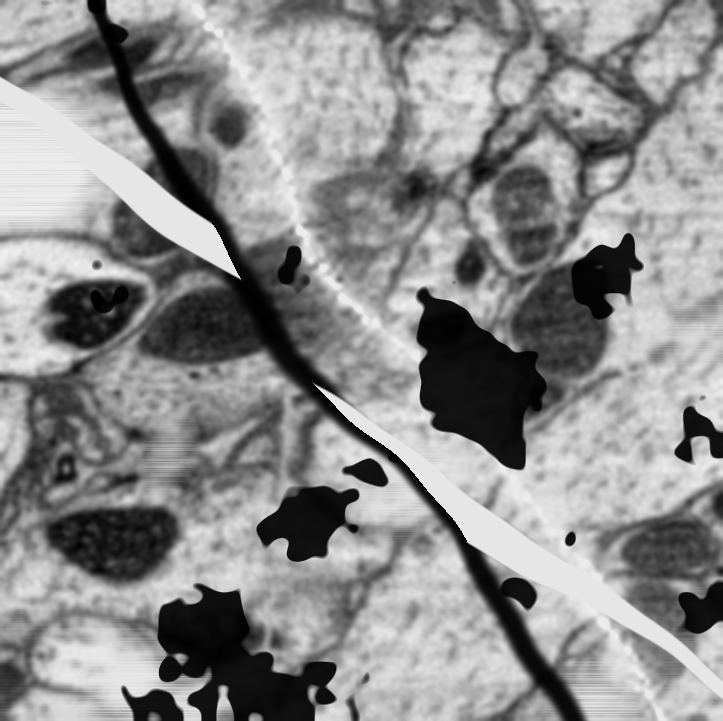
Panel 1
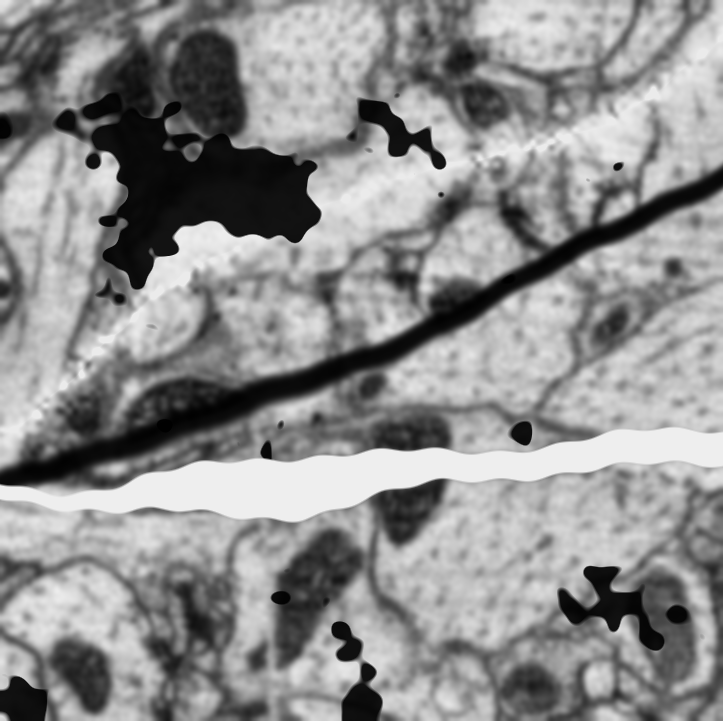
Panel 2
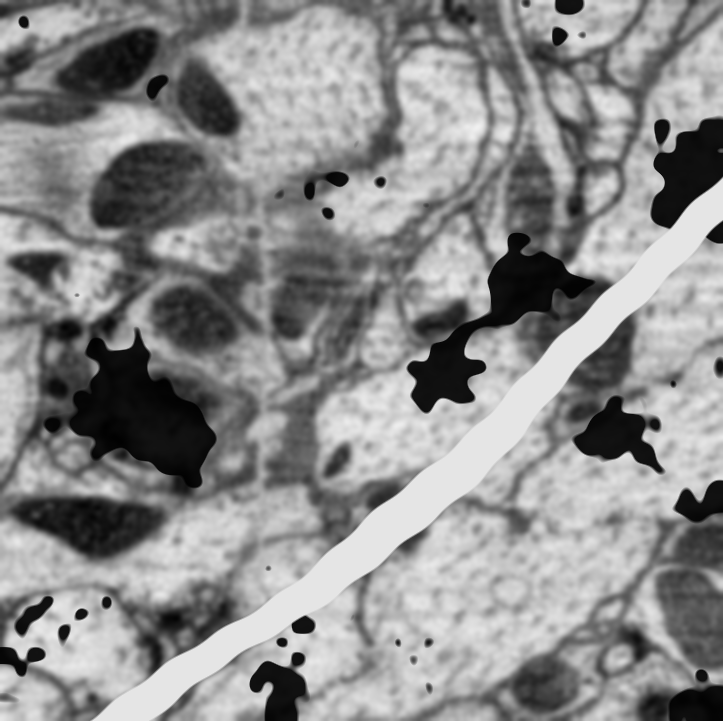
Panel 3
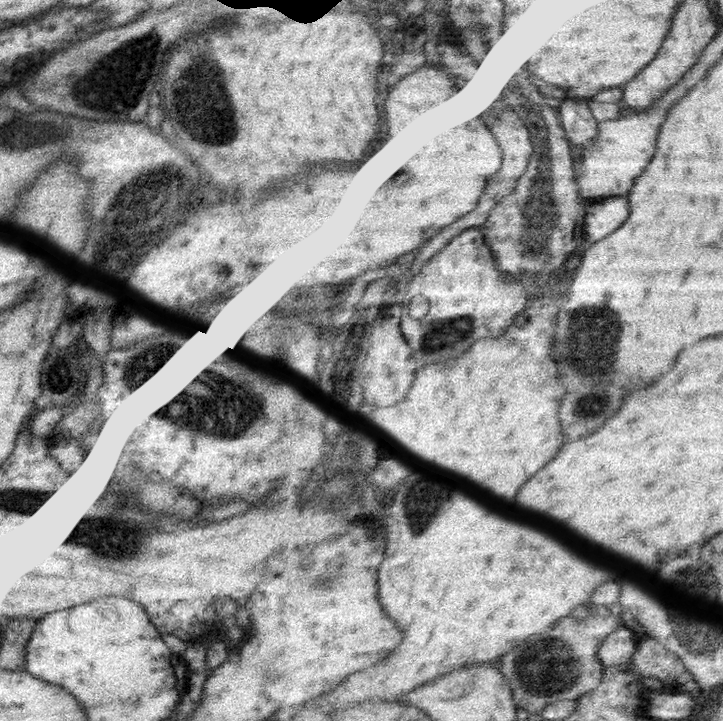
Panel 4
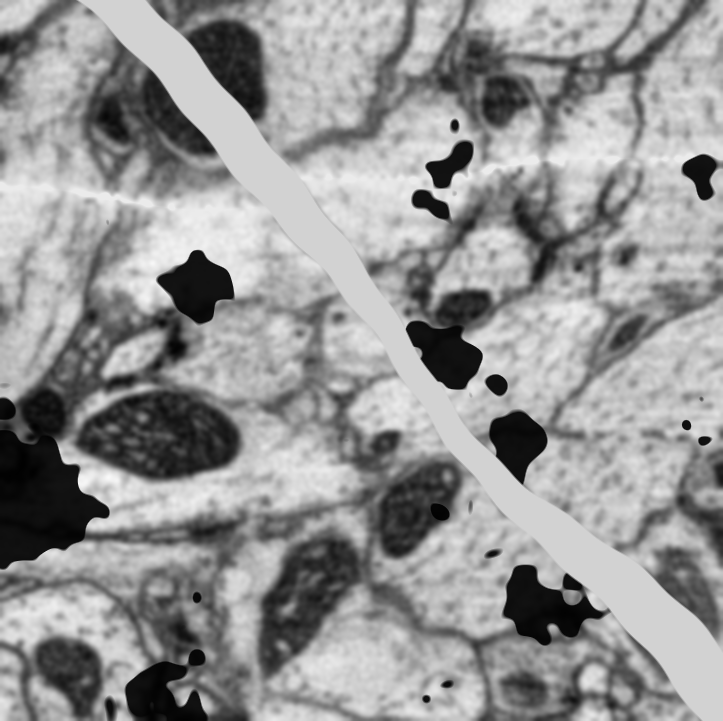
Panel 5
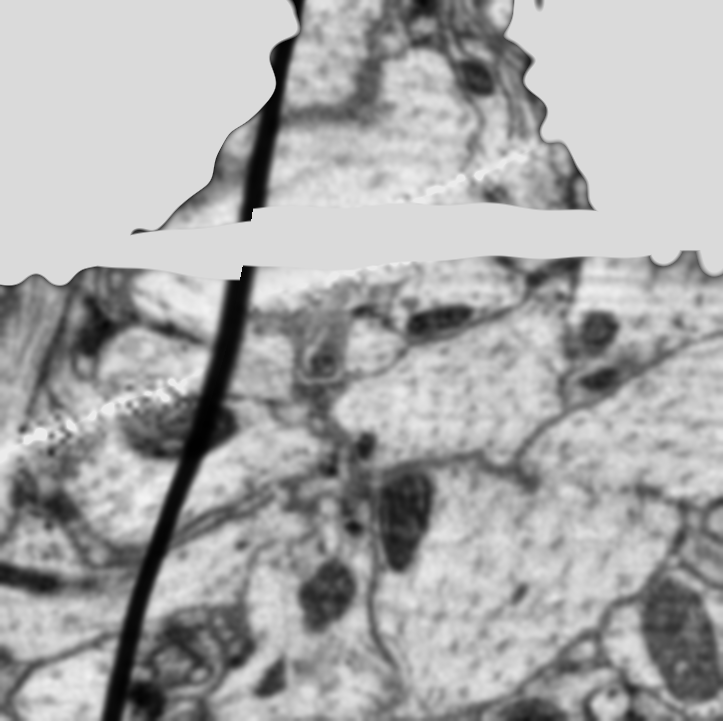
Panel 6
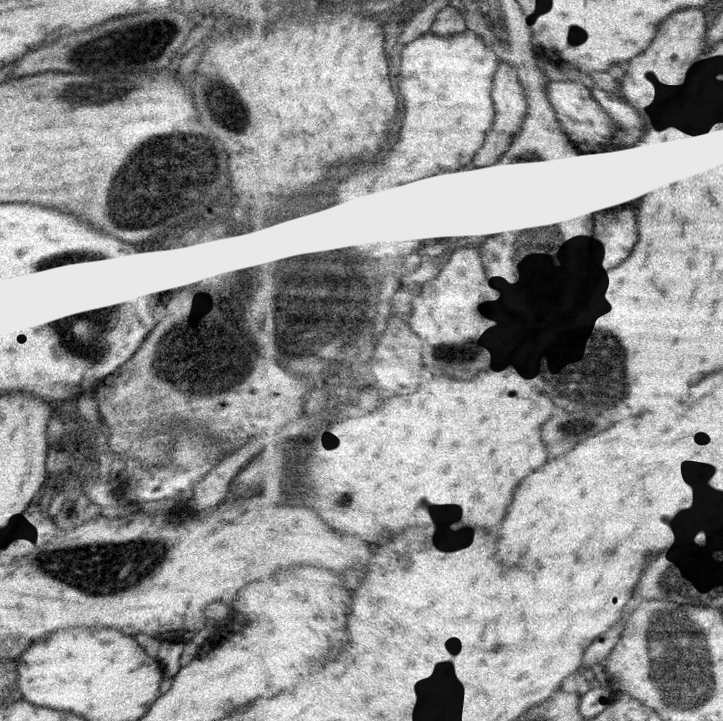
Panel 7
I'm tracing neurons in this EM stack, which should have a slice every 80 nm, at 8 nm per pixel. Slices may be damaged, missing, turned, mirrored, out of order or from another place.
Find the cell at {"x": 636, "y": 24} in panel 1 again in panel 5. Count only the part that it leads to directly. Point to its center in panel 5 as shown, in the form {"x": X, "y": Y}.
{"x": 534, "y": 1}

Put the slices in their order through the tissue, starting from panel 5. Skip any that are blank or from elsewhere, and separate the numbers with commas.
5, 2, 6, 4, 3, 7, 1

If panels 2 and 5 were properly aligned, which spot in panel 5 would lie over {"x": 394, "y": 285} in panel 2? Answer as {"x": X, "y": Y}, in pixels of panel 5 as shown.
{"x": 409, "y": 299}

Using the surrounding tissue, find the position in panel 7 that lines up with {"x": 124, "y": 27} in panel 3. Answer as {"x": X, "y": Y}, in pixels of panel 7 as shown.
{"x": 144, "y": 10}

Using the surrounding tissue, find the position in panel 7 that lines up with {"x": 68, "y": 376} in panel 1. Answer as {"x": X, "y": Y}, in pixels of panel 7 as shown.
{"x": 77, "y": 403}

